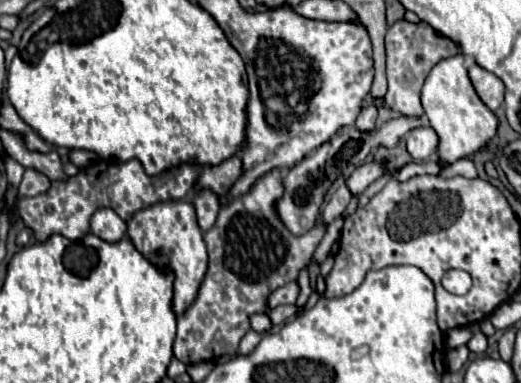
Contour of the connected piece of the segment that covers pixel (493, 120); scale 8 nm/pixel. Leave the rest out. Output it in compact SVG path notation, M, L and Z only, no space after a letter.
M463 54L451 56L431 70L421 90L421 102L431 128L439 136L439 166L451 166L459 158L467 158L471 154L477 154L479 150L485 150L499 130L499 118L481 102L467 76Z

